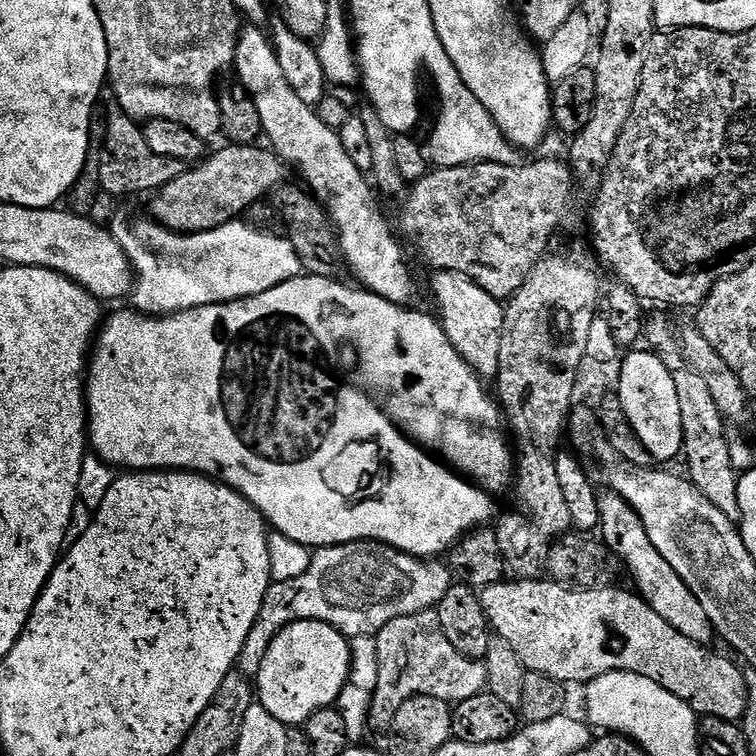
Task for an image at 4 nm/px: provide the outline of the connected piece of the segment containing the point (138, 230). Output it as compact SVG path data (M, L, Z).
M118 218L110 224L110 231L132 263L135 280L130 300L136 303L133 304L135 311L146 316L173 316L176 312L188 312L192 308L245 300L266 290L274 290L274 286L292 280L302 272L300 255L296 253L291 239L253 228L247 222L233 222L205 232L171 232L151 218Z

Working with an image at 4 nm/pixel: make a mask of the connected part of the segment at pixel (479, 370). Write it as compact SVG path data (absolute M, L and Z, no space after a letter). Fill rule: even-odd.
M436 272L433 277L432 290L436 294L436 304L440 307L438 319L454 350L458 350L481 380L495 381L496 375L500 373L502 358L504 304L461 272Z

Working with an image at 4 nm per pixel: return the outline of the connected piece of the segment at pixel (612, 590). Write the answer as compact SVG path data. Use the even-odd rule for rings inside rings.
M512 578L508 582L486 585L479 589L478 595L491 631L510 642L514 654L518 654L527 671L546 675L565 686L584 686L589 680L611 672L633 672L658 682L658 686L682 698L682 702L696 711L697 717L713 716L733 722L743 721L748 705L744 668L711 652L711 647L686 638L686 634L678 634L678 630L674 630L674 626L670 626L670 622L666 622L666 618L662 618L662 614L653 610L635 591L623 592L620 586L573 588L548 578Z

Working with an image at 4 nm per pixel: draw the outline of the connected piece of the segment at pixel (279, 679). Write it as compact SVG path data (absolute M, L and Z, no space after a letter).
M299 620L286 626L268 644L266 658L254 678L259 704L278 722L300 726L320 708L331 708L347 689L352 675L352 645L334 626L317 620Z

